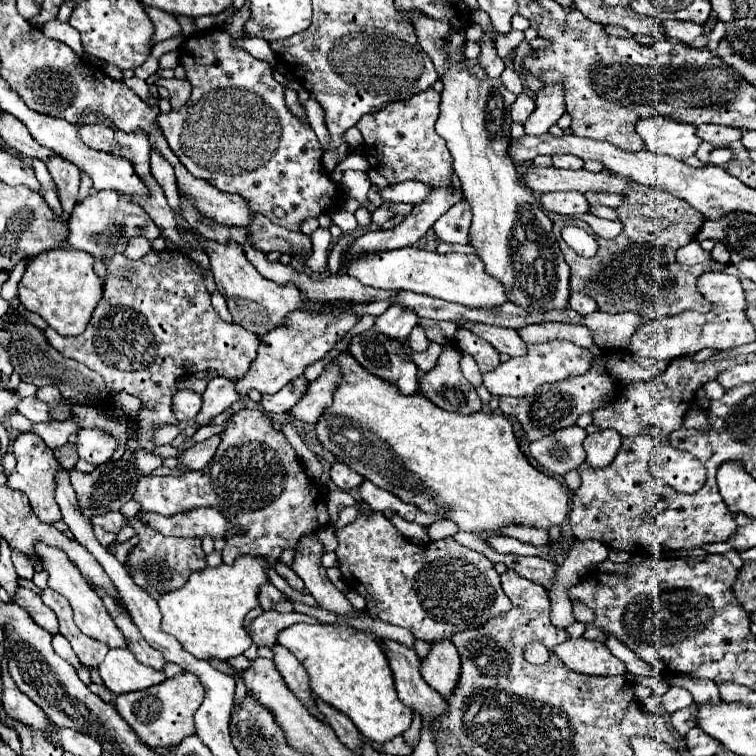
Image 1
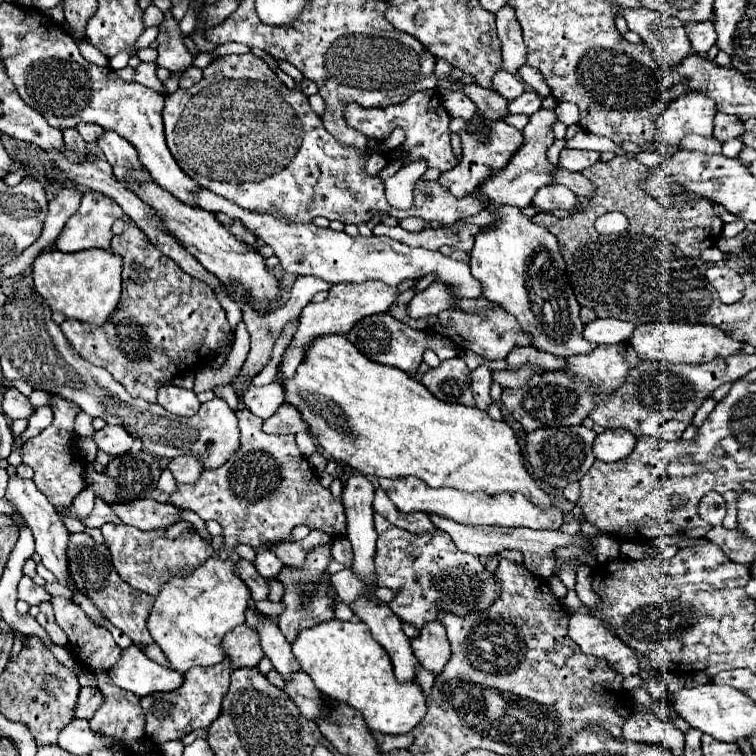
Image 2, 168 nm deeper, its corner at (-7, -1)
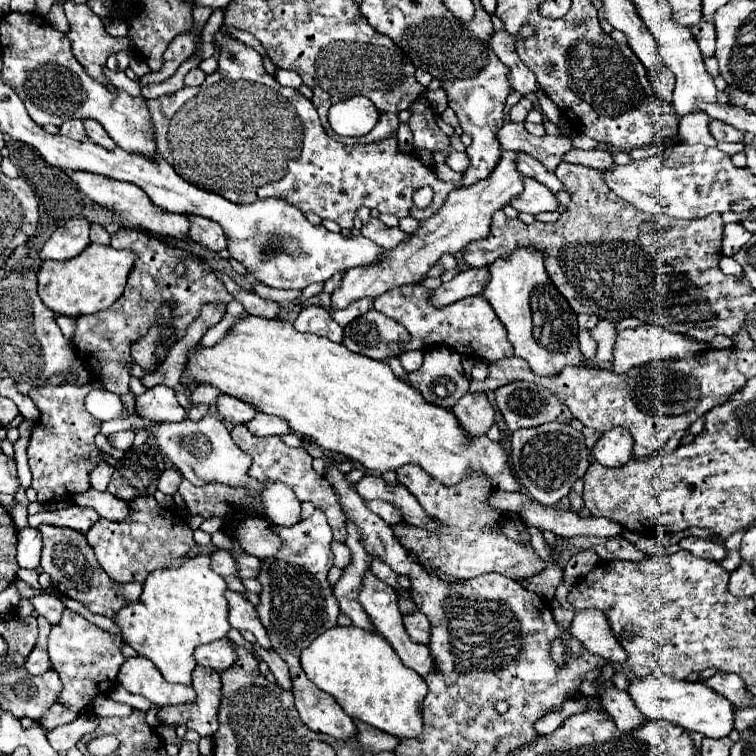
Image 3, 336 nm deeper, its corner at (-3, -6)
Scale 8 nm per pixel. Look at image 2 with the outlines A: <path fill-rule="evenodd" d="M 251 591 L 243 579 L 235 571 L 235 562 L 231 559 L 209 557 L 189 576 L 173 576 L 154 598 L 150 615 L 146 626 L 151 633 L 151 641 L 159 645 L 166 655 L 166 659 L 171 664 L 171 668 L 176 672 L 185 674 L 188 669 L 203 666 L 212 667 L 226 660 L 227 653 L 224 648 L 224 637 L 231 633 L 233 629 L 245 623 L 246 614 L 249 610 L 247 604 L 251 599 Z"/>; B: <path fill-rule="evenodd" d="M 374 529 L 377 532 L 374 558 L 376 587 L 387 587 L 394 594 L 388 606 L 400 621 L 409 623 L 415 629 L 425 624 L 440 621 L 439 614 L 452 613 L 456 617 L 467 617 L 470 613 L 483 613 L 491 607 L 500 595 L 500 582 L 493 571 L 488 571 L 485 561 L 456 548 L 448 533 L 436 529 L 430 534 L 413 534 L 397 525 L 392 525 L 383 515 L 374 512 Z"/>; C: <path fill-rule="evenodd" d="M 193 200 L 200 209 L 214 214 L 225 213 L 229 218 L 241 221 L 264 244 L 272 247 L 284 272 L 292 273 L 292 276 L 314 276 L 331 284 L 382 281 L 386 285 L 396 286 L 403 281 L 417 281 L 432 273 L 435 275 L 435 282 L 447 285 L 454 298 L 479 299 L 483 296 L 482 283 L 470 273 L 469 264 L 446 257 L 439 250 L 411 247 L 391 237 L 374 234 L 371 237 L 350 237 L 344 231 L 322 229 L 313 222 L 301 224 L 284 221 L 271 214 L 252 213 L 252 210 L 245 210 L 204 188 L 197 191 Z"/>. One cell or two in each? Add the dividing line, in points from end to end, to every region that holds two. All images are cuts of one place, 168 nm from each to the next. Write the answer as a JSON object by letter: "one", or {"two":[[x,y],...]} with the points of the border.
{"A":"one","B":"one","C":"one"}

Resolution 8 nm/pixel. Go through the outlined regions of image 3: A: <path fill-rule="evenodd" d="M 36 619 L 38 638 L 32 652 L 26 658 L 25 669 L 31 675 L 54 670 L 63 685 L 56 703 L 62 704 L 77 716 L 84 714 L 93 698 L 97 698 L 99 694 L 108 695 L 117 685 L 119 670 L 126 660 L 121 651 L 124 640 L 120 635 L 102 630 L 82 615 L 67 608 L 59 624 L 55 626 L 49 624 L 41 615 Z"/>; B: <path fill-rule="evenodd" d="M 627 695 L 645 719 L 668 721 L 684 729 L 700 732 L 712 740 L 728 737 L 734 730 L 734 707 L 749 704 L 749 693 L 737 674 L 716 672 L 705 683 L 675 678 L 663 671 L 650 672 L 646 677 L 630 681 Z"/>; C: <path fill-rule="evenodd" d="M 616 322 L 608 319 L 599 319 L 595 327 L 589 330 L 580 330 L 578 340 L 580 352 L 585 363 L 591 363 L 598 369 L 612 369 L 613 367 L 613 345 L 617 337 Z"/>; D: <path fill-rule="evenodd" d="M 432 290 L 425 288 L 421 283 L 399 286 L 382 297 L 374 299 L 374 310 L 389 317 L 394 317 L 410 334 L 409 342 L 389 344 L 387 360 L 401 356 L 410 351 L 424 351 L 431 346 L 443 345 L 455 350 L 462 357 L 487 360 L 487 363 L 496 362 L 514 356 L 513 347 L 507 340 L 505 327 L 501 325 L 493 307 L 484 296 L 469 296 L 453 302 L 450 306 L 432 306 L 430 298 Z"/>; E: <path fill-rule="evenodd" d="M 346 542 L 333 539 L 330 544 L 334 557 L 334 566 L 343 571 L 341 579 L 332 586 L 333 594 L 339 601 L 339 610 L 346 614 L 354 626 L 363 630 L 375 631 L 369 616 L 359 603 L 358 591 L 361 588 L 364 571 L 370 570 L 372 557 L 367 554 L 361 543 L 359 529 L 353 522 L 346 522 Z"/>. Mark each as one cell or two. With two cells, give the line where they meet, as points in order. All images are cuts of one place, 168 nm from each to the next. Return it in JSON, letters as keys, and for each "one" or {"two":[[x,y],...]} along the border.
{"A":{"two":[[52,626],[47,637],[47,655],[50,659],[51,668]]},"B":{"two":[[703,683],[720,693],[734,706]]},"C":{"two":[[590,331],[589,335],[595,343],[595,354],[591,362]]},"D":"one","E":{"two":[[344,542],[348,547],[351,557],[344,571]]}}

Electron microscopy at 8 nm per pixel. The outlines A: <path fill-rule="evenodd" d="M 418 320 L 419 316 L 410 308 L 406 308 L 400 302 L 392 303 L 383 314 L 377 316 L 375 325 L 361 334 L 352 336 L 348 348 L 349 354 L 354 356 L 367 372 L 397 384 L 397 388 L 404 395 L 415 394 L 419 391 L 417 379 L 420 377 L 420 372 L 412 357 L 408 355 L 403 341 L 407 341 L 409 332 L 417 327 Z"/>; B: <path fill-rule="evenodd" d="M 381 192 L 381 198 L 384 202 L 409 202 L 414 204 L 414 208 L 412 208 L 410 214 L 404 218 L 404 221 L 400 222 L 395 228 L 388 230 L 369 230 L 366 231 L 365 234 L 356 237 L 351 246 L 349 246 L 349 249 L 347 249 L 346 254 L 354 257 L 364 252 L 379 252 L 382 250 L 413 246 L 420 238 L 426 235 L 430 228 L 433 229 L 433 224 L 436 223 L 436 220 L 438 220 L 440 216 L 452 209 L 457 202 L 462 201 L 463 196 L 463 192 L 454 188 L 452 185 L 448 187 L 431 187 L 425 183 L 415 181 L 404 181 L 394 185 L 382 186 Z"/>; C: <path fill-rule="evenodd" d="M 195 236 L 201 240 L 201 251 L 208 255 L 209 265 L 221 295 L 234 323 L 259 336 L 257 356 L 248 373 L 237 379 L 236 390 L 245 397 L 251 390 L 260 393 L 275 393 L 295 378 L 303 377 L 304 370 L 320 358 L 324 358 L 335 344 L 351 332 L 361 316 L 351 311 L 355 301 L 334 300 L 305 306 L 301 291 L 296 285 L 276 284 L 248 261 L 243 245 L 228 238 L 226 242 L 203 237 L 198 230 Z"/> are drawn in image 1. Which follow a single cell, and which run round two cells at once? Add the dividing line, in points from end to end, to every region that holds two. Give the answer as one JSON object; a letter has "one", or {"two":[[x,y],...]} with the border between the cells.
{"A":{"two":[[375,324],[386,335],[402,341]]},"B":{"two":[[432,187],[426,197],[414,205]]},"C":{"two":[[305,306],[291,311],[279,324],[259,337]]}}

